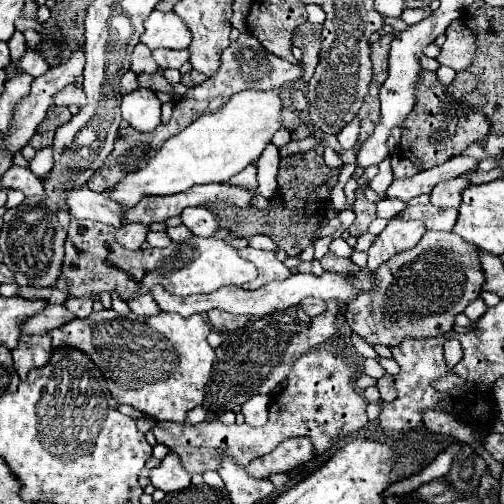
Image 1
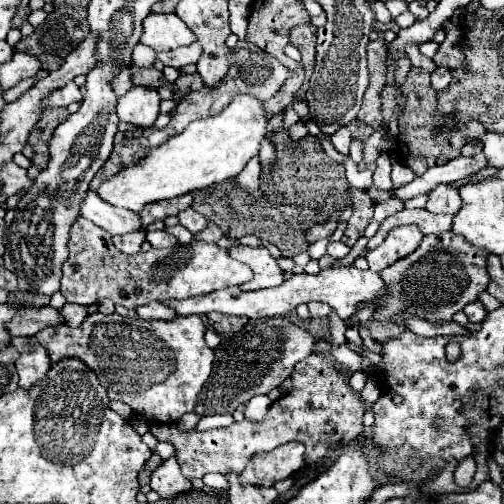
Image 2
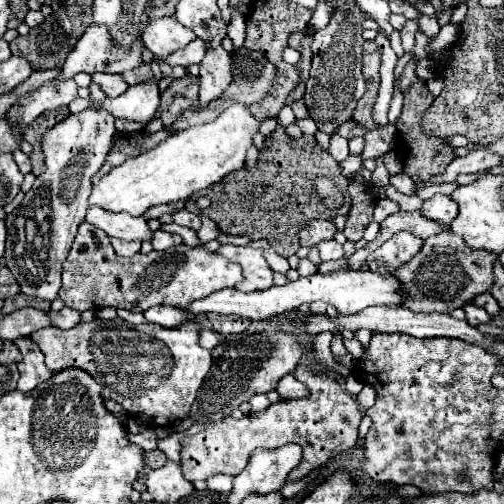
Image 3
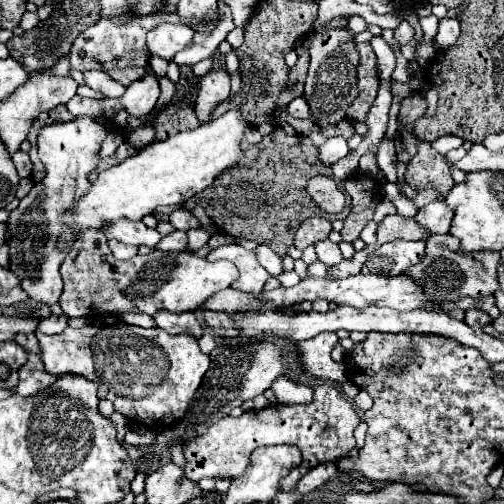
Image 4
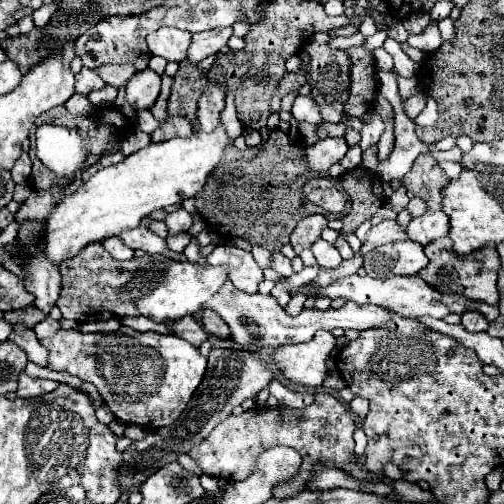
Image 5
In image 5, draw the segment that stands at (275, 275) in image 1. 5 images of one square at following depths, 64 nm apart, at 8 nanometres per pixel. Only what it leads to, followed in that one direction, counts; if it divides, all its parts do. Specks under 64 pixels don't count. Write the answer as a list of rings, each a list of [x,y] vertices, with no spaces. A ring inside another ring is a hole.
[[[216,246],[206,256],[206,262],[212,266],[226,266],[232,284],[248,294],[258,292],[258,282],[264,280],[262,268],[256,264],[252,254],[236,246]]]

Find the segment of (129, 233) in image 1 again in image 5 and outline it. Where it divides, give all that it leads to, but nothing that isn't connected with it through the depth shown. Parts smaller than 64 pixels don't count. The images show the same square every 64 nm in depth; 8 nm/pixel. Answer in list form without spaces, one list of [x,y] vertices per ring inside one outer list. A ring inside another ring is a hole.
[[[106,238],[102,244],[104,244],[104,250],[116,260],[130,260],[134,256],[134,250],[128,248],[120,238]]]

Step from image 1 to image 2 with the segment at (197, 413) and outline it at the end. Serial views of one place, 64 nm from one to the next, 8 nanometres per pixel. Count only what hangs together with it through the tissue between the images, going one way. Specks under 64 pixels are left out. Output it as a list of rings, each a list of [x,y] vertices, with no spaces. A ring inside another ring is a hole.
[[[194,412],[184,414],[181,419],[177,422],[177,427],[182,431],[192,430],[196,427],[200,420]]]

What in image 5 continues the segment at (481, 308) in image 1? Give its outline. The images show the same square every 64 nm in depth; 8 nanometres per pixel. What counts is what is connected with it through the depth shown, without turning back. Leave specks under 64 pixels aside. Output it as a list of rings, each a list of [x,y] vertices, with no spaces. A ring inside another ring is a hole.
[[[464,312],[462,314],[462,322],[464,328],[468,328],[470,332],[484,332],[488,328],[488,320],[484,320],[484,316],[480,312]]]

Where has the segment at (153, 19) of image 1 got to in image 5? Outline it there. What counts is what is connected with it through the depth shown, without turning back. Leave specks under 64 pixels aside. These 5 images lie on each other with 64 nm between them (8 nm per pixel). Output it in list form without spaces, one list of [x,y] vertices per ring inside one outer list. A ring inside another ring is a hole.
[[[164,26],[164,28],[148,34],[146,42],[148,42],[148,48],[152,54],[162,56],[164,60],[182,62],[186,58],[186,52],[188,52],[190,38],[192,38],[190,32]]]

